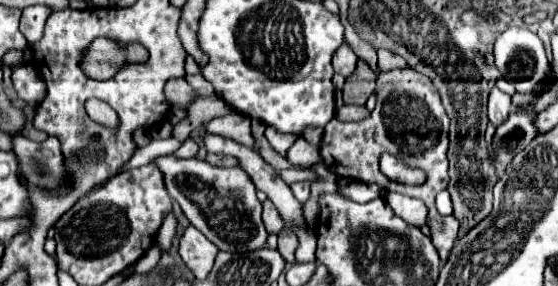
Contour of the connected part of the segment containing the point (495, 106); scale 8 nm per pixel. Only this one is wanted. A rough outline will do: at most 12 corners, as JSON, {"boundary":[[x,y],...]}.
{"boundary":[[493,88],[489,122],[497,128],[509,116],[511,96]]}

